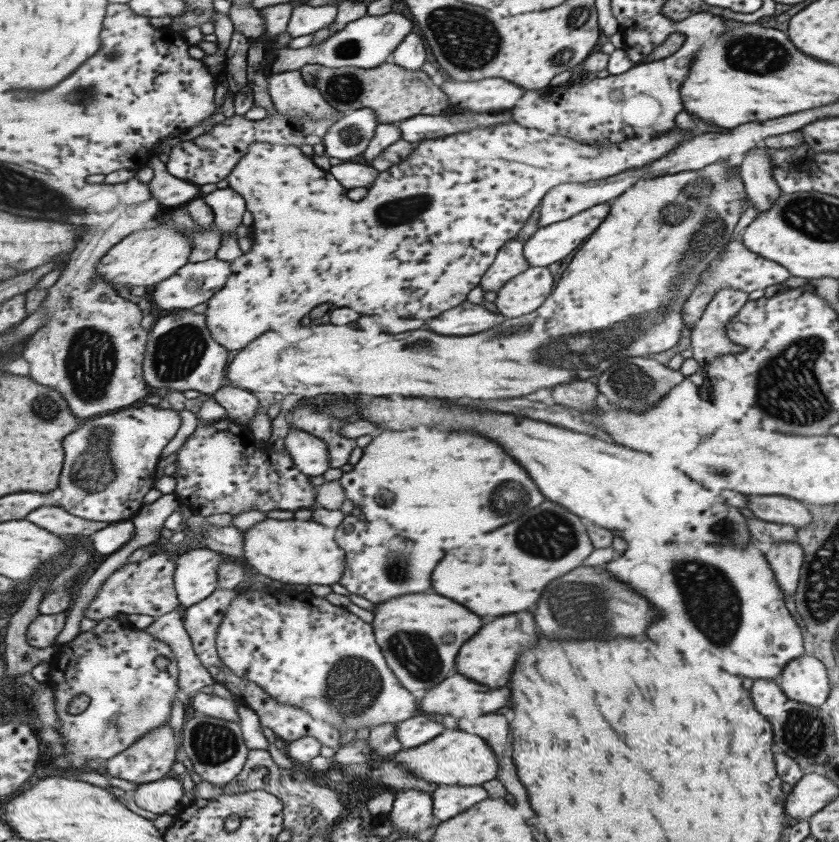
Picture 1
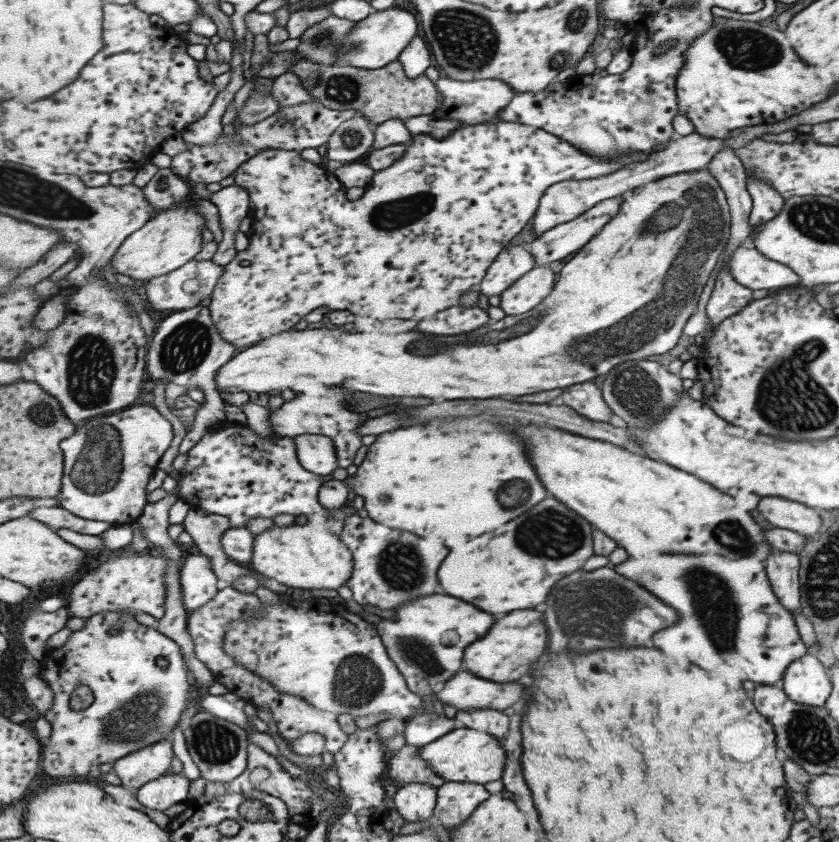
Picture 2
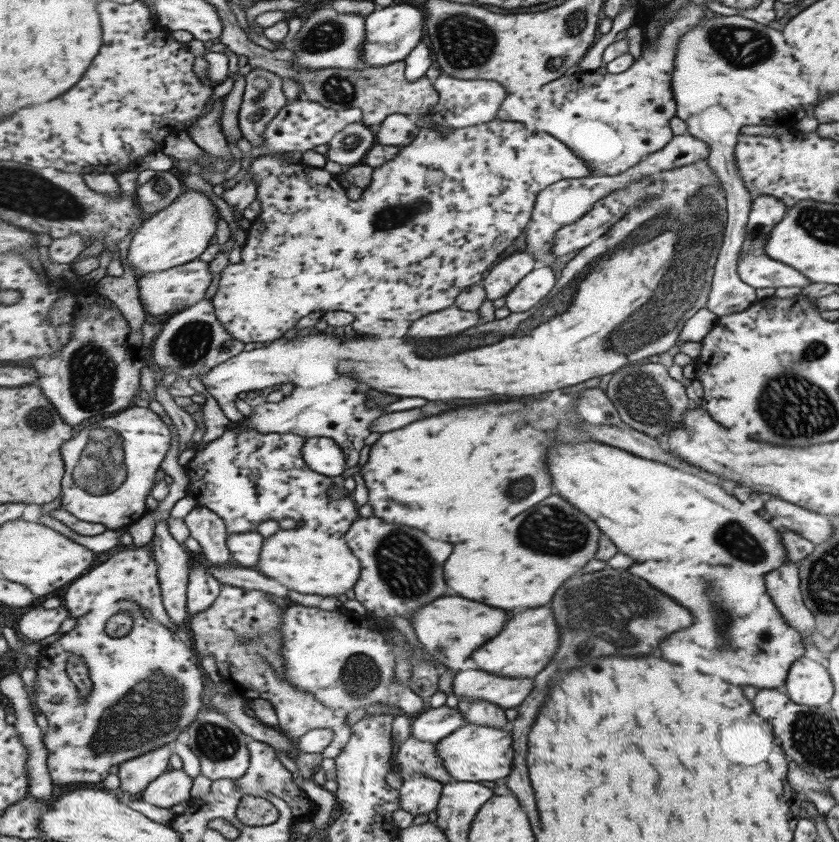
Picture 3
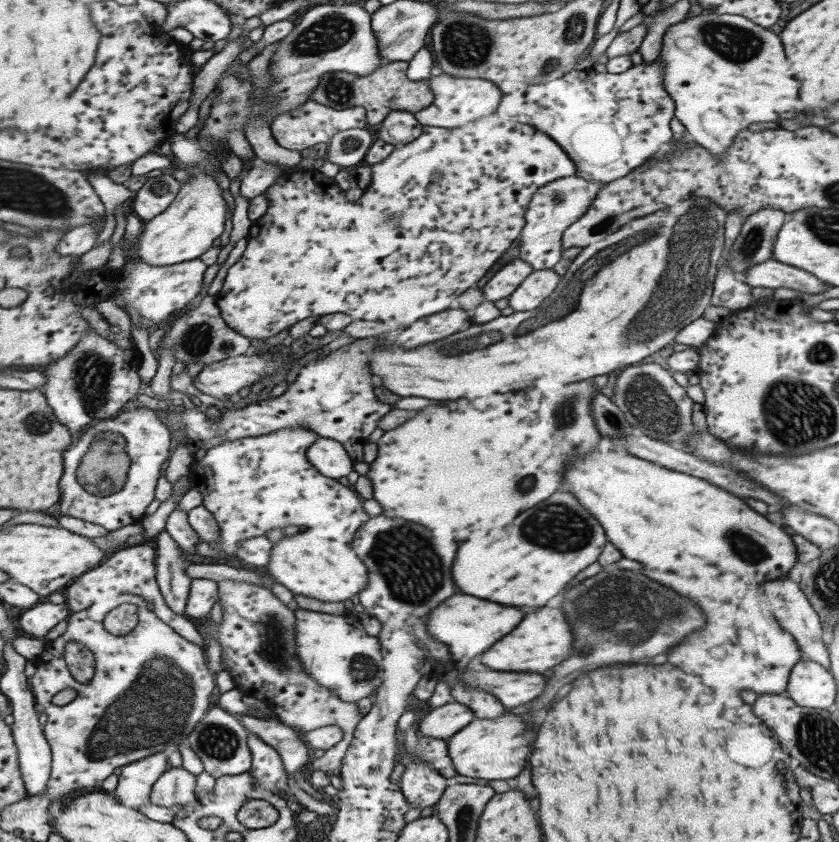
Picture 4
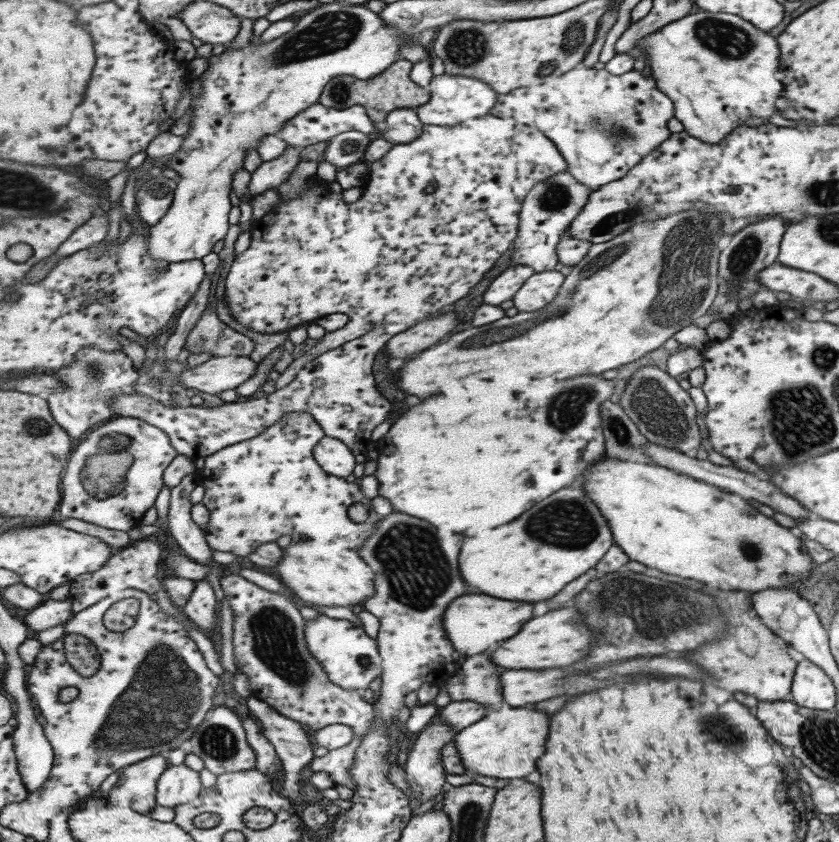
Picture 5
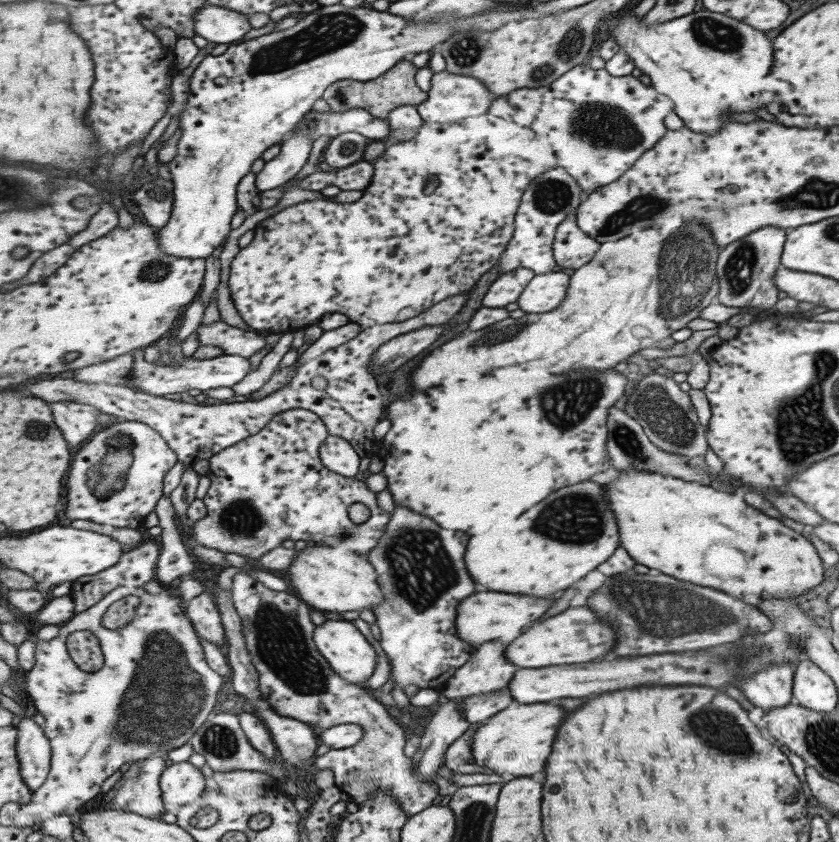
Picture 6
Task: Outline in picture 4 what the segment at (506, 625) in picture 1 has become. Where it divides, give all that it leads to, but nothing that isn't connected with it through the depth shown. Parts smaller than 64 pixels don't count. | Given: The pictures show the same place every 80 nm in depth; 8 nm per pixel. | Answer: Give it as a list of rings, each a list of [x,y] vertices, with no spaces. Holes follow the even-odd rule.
[[[545,606],[545,610],[541,608],[537,612],[527,614],[520,624],[521,628],[511,631],[499,643],[495,643],[488,651],[481,654],[482,664],[493,671],[546,673],[549,668],[561,664],[565,658],[571,656],[574,634],[563,610]]]

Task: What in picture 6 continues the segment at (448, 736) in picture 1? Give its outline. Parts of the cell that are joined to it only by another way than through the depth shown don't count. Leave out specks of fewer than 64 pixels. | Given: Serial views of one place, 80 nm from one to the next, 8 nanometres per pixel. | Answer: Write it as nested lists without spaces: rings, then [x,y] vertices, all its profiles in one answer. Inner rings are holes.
[[[513,701],[505,710],[498,712],[480,723],[481,728],[472,738],[475,762],[499,774],[516,777],[531,776],[545,772],[547,758],[551,756],[551,746],[555,744],[557,730],[565,718],[567,710],[548,703],[521,704]]]

